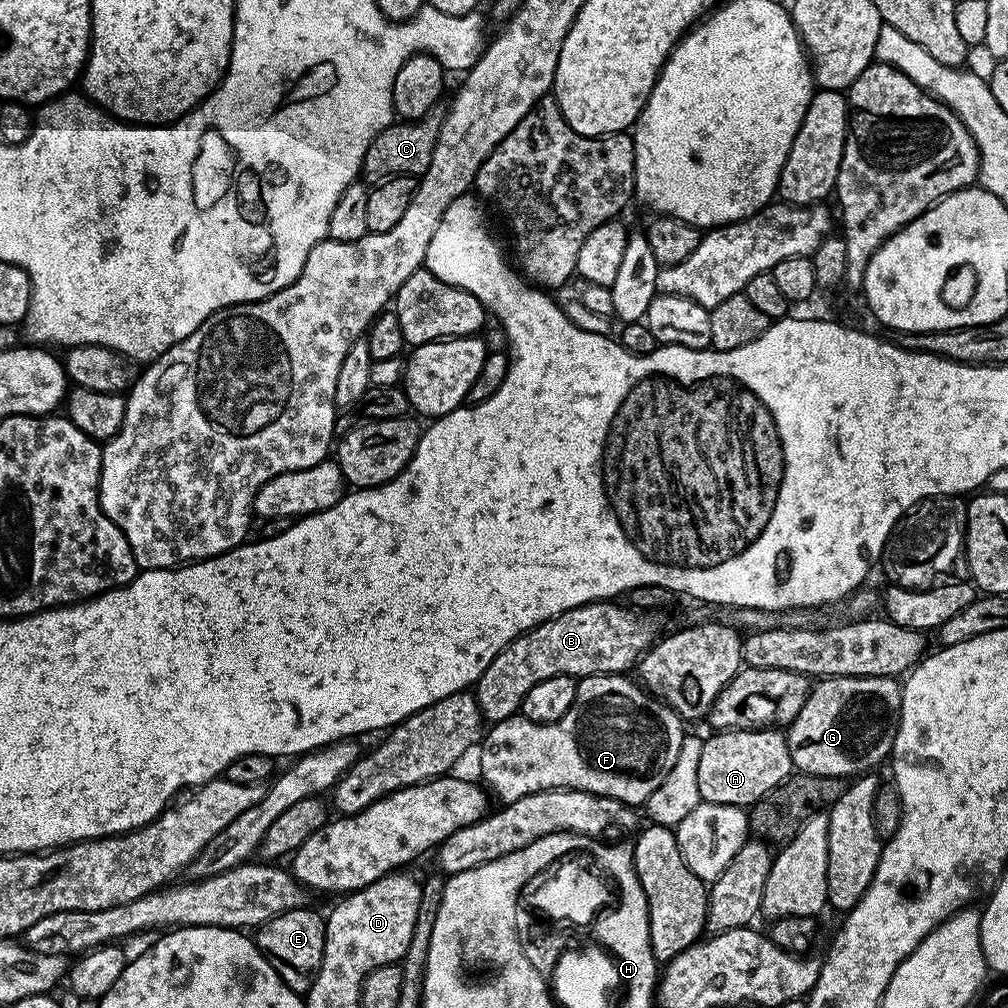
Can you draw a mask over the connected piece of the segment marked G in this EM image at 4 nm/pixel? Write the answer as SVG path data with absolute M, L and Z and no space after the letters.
M830 676L820 678L811 685L808 697L806 698L806 706L802 706L802 710L798 714L798 718L794 718L791 724L787 725L786 735L788 738L788 749L790 750L790 758L792 759L793 769L797 773L805 776L843 776L845 778L856 778L861 774L868 774L873 771L875 764L880 764L889 759L892 754L892 743L896 737L896 725L900 723L900 707L902 706L902 684L899 679L891 676Z

